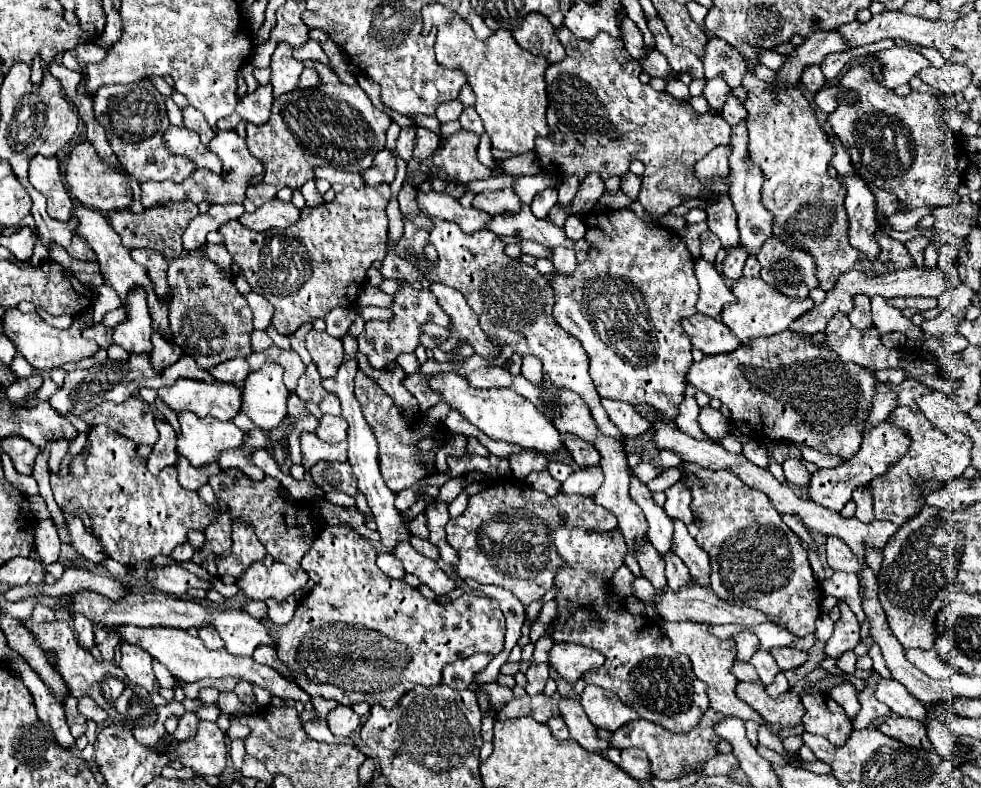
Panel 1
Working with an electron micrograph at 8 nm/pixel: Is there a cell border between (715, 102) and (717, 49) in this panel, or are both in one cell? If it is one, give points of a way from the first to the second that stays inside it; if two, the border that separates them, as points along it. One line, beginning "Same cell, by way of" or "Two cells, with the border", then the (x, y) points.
Two cells, with the border (706, 79), (712, 79), (717, 77), (723, 78), (732, 90)

